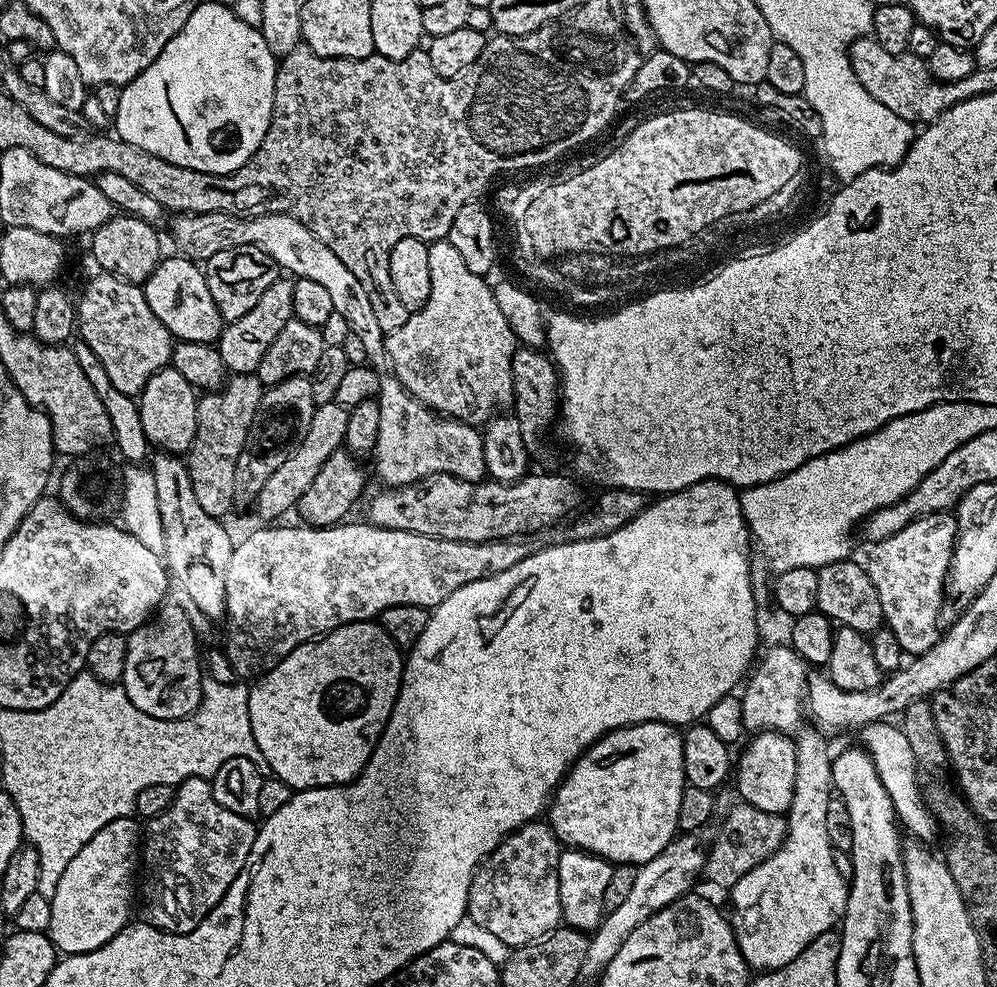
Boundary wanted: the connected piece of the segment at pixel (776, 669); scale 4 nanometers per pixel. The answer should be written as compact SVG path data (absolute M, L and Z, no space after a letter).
M791 645L772 646L755 665L741 693L743 724L750 732L775 731L795 733L801 727L802 712L808 692L807 663Z

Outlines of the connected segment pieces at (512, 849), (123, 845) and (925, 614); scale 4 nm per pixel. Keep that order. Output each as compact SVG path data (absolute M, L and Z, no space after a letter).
M544 822L524 824L509 836L505 836L500 845L488 853L476 869L470 886L466 914L474 918L478 926L490 930L490 934L495 934L499 940L506 942L509 949L520 948L524 944L544 939L549 932L556 931L562 924L562 902L558 894L558 862L561 851L560 841L552 833L551 827Z
M123 816L98 830L66 866L50 906L48 935L57 953L73 956L98 950L133 919L132 899L138 896L138 869L142 864L142 828L132 816Z
M937 510L910 521L897 532L889 532L882 540L871 545L872 553L866 559L868 576L878 590L878 602L882 602L884 624L901 644L901 650L909 657L918 657L936 644L942 633L940 607L946 601L946 581L952 566L952 551L956 545L956 517L951 511Z

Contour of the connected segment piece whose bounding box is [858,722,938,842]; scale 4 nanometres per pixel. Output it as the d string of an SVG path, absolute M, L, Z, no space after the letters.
M892 722L868 724L859 729L859 743L874 762L874 770L878 770L878 778L882 778L882 786L886 786L886 794L890 794L890 802L894 802L897 819L902 823L905 833L920 842L929 842L936 836L938 825L936 817L924 803L924 793L921 781L918 779L918 769L914 750L910 746L910 738L906 738L903 727L892 725Z

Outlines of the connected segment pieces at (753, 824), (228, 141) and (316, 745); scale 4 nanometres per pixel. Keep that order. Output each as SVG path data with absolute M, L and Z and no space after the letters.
M743 802L736 805L728 812L724 825L716 832L712 840L712 848L707 849L704 858L703 879L724 890L730 890L742 878L742 874L750 874L754 866L766 862L770 854L774 854L784 845L788 833L788 821L778 814L766 814L766 810L758 810L754 806Z
M201 2L186 18L182 30L166 42L162 54L120 89L114 132L151 156L215 176L225 176L240 167L258 150L272 117L272 99L278 58L266 46L259 28L246 26L225 4Z
M361 622L335 628L332 632L307 644L299 644L290 655L277 659L277 661L277 664L272 669L269 667L251 685L248 694L248 701L250 702L250 730L254 730L254 742L258 742L258 750L262 750L266 762L270 762L272 776L275 779L286 782L293 790L329 788L335 784L349 784L351 780L355 780L359 776L360 772L368 764L368 759L372 757L372 752L384 732L386 722L394 710L394 702L400 693L400 678L404 675L404 660L402 659L401 649L393 643L391 637L384 632L379 623Z

